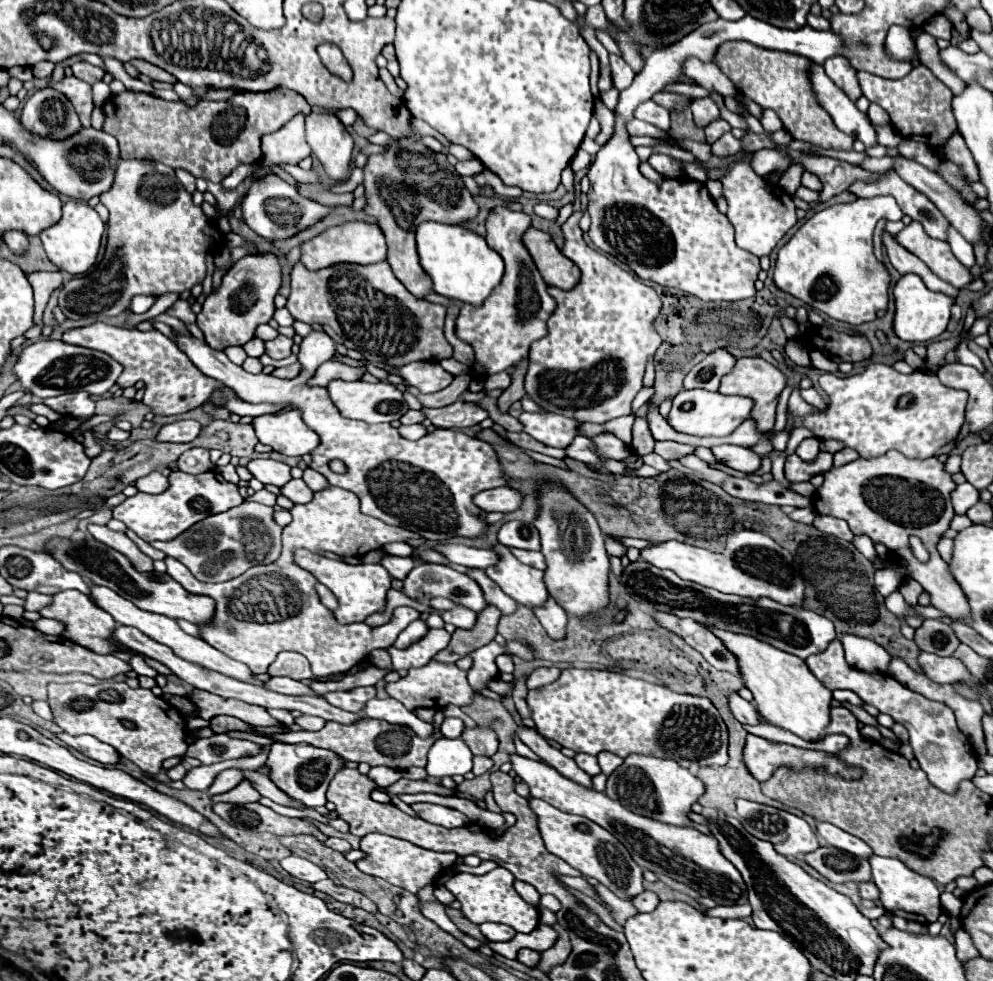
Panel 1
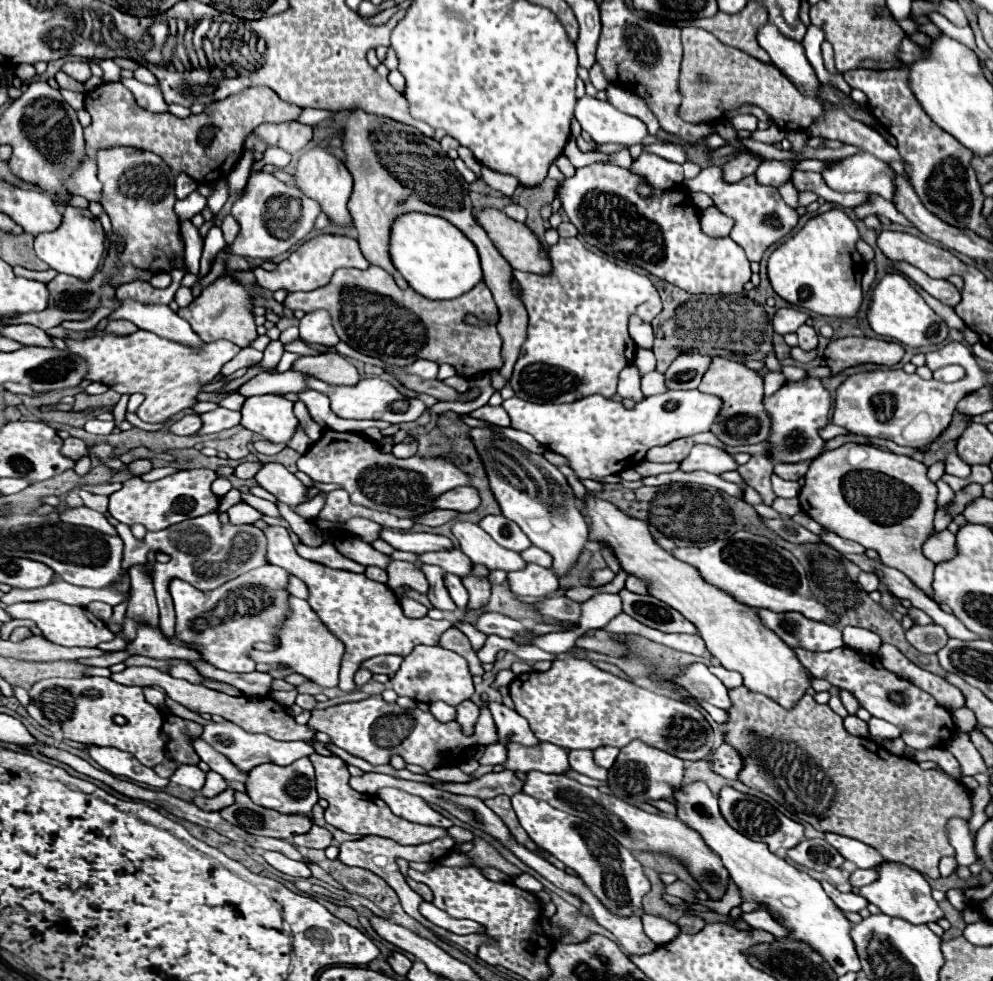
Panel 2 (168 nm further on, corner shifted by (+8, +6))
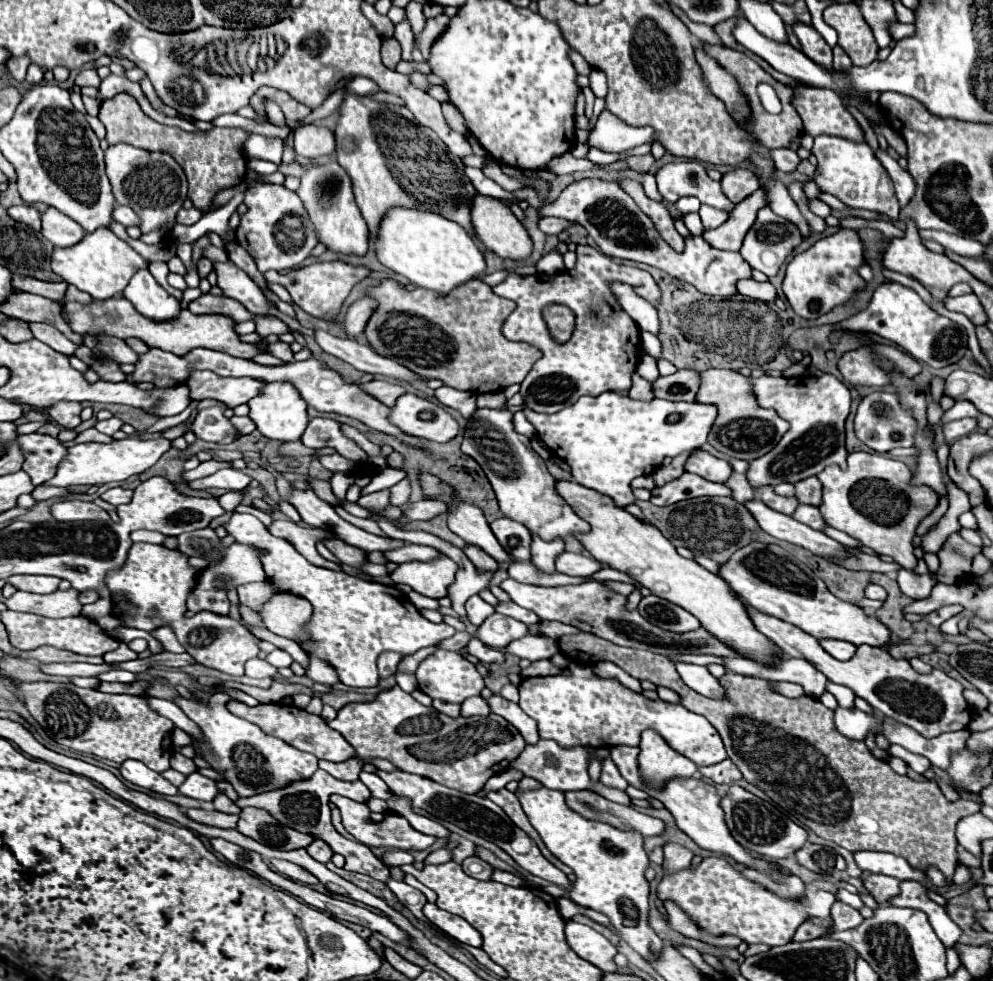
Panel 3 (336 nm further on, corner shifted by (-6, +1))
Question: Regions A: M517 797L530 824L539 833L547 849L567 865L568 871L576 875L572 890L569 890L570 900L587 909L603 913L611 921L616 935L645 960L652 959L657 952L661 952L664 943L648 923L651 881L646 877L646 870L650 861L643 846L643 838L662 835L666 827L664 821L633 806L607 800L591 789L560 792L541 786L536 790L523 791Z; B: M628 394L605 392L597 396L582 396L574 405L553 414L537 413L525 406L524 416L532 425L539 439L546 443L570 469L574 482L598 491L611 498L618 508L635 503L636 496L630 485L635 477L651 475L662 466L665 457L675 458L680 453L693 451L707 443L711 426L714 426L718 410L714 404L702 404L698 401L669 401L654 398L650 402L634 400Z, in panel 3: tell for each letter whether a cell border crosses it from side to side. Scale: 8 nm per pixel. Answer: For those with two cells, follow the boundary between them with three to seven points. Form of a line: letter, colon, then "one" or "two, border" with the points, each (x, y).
A: two, border (564, 792), (564, 802), (582, 816), (606, 822), (621, 830), (635, 830), (643, 837)
B: one

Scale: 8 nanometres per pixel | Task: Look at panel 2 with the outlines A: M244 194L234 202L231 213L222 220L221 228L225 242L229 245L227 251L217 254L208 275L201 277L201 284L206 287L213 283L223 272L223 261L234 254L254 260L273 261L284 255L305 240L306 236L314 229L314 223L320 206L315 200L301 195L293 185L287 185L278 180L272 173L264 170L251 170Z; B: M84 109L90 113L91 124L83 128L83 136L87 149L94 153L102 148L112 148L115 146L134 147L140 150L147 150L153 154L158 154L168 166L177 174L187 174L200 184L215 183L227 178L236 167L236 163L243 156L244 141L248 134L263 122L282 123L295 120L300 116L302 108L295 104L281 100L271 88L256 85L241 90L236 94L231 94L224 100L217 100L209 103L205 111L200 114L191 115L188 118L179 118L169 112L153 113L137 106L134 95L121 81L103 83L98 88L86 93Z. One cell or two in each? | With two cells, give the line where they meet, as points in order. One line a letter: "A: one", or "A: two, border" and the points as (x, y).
A: two, border (231, 213), (239, 228), (233, 242), (229, 246)
B: one

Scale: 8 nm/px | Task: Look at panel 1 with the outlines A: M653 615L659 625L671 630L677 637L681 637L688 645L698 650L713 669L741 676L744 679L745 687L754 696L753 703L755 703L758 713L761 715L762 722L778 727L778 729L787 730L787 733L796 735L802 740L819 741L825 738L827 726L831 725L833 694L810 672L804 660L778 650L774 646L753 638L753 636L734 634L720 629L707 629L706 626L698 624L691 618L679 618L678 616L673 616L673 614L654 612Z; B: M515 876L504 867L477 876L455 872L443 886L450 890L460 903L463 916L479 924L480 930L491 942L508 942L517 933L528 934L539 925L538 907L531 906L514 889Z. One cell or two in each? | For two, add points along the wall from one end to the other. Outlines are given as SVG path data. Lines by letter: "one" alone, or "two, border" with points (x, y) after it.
A: two, border (711, 629), (734, 654), (741, 675)
B: two, border (480, 925), (483, 922), (507, 923), (517, 932)

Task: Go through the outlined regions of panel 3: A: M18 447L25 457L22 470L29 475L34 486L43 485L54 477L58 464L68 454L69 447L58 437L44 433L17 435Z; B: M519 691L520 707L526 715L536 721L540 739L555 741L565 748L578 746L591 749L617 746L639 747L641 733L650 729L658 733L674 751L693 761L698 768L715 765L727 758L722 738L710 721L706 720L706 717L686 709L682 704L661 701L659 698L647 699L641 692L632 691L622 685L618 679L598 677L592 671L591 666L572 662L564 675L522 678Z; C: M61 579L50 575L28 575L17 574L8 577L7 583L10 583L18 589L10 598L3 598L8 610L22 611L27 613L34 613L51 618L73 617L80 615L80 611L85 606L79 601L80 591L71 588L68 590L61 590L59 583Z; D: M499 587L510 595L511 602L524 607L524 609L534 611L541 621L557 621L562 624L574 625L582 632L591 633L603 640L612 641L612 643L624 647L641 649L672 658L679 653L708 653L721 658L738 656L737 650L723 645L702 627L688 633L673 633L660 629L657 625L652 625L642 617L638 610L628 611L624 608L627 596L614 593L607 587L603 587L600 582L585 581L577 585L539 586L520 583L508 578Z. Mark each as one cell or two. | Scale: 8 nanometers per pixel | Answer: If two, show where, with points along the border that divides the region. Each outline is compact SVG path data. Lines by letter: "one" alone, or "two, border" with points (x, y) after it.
A: one
B: one
C: two, border (59, 588), (48, 593), (18, 590)
D: one

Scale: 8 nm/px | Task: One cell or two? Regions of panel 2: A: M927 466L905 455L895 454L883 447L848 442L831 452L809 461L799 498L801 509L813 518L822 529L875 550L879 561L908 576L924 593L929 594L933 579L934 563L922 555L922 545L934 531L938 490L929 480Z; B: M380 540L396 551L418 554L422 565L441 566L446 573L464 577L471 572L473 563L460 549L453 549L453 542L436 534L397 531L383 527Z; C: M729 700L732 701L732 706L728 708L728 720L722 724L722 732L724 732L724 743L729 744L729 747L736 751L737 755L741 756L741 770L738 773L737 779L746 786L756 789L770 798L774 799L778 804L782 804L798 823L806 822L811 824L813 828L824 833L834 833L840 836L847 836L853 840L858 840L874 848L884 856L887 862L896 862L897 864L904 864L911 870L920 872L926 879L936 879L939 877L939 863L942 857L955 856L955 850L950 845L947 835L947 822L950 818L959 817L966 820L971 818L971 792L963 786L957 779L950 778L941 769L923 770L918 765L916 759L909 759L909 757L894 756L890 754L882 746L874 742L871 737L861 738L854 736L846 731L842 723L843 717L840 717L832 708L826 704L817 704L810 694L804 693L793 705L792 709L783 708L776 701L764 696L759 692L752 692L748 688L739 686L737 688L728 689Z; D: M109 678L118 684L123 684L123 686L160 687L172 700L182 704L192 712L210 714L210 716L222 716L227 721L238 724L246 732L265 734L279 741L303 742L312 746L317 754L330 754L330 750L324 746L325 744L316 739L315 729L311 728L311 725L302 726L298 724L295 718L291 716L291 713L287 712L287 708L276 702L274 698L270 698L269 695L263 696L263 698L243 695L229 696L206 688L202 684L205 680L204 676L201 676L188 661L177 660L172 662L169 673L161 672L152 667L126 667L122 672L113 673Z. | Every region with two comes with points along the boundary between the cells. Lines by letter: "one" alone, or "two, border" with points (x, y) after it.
A: one
B: two, border (452, 549), (425, 551), (418, 554)
C: one
D: two, border (169, 673), (174, 677), (201, 683)

